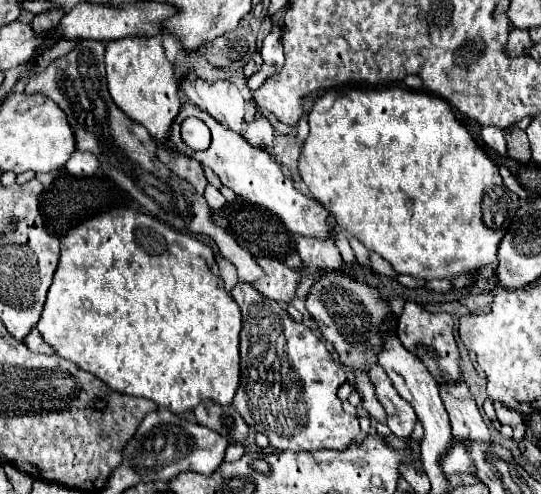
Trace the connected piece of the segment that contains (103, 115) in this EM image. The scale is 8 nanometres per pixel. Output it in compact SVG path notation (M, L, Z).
M84 39L78 43L78 47L64 57L52 61L42 73L30 77L30 83L26 85L26 93L40 93L50 97L68 117L74 137L76 137L76 149L78 151L90 151L94 153L100 163L106 177L110 177L118 187L128 191L148 213L152 213L156 219L164 221L166 225L182 231L182 233L204 233L210 235L218 247L224 259L228 259L236 271L240 283L250 283L254 277L262 277L262 269L258 267L254 255L246 249L242 249L222 227L218 227L210 219L210 207L202 195L198 195L192 185L186 179L180 179L178 175L170 173L166 165L162 165L156 157L156 143L152 141L150 133L146 133L144 125L138 125L136 121L130 121L126 113L122 113L108 89L106 89L106 77L104 77L104 43Z

